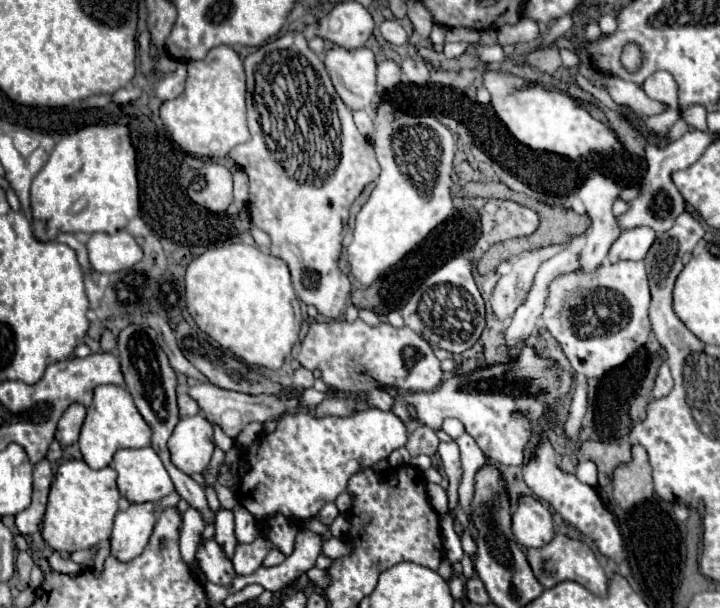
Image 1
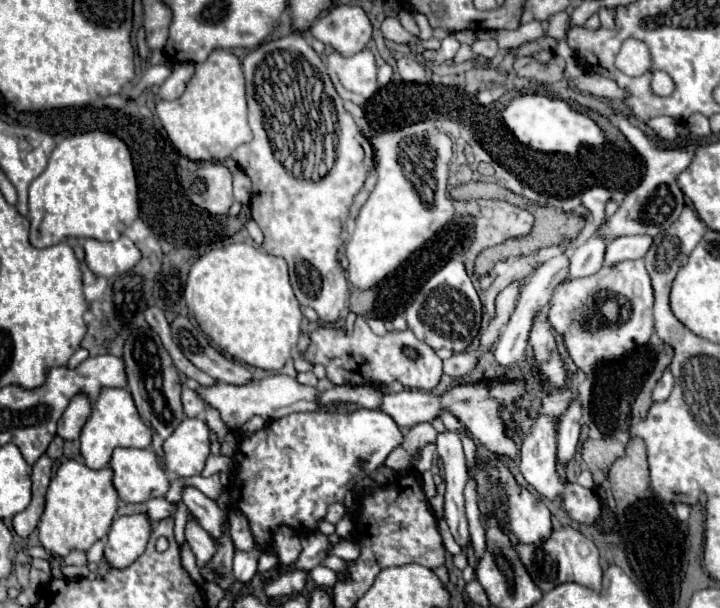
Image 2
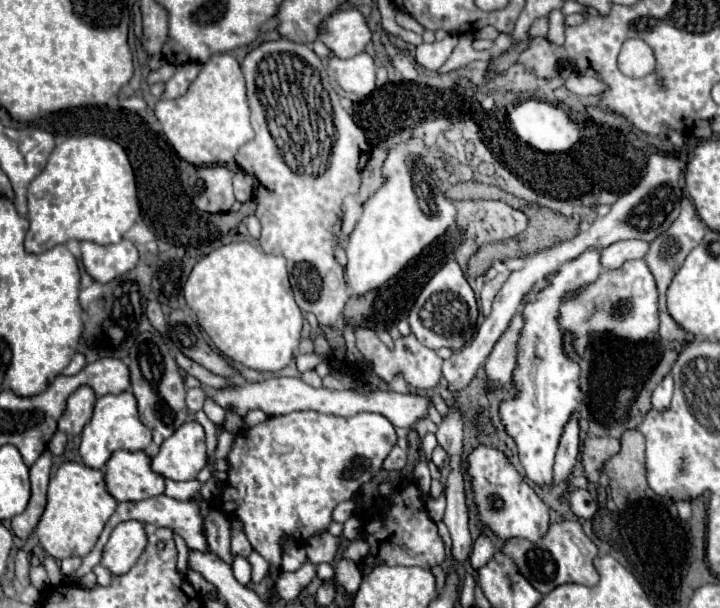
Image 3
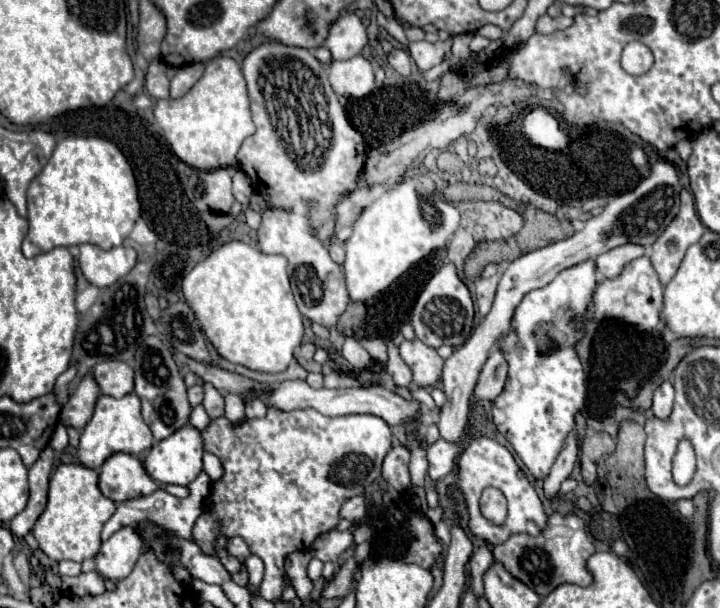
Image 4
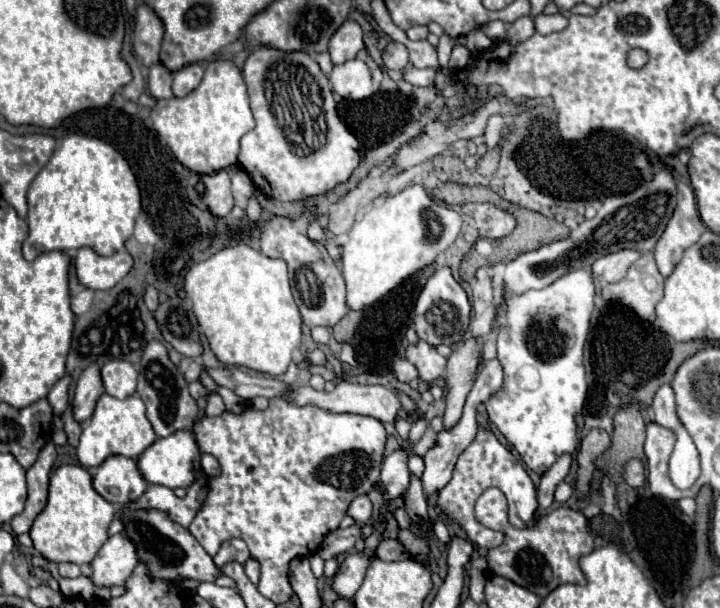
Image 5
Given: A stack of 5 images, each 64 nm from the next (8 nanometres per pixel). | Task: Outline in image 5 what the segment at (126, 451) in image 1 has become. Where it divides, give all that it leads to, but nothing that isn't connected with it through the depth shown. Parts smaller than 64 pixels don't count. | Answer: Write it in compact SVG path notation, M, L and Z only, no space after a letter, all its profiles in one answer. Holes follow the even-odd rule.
M110 456L92 472L94 490L112 504L128 504L138 500L146 490L148 482L138 472L138 466L132 458Z

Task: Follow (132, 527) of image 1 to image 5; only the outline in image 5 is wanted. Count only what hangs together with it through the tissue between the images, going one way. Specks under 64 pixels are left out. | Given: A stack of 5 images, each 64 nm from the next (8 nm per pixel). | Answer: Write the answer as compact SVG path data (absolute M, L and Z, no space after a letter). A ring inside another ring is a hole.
M114 534L92 560L90 580L94 582L94 586L100 588L122 586L136 568L136 564L136 548L132 548L132 544L124 540L124 536Z

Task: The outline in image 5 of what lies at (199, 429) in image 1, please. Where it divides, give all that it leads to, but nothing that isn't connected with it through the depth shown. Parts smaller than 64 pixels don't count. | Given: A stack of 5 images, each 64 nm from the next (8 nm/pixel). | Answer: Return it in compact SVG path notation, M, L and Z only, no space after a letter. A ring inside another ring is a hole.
M190 430L174 432L168 438L158 438L138 458L138 470L148 484L160 484L172 490L188 488L194 482L194 474L198 468L200 468L200 450L196 448L196 440L192 440Z

